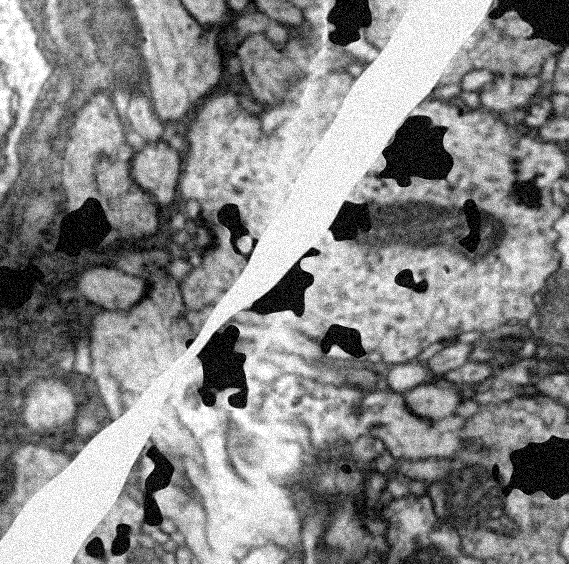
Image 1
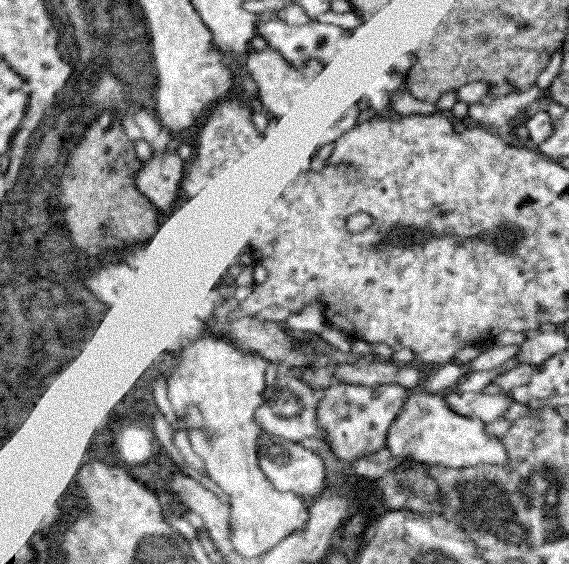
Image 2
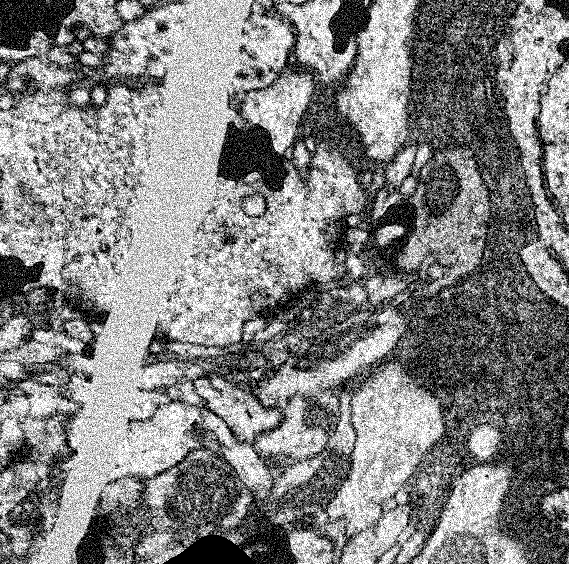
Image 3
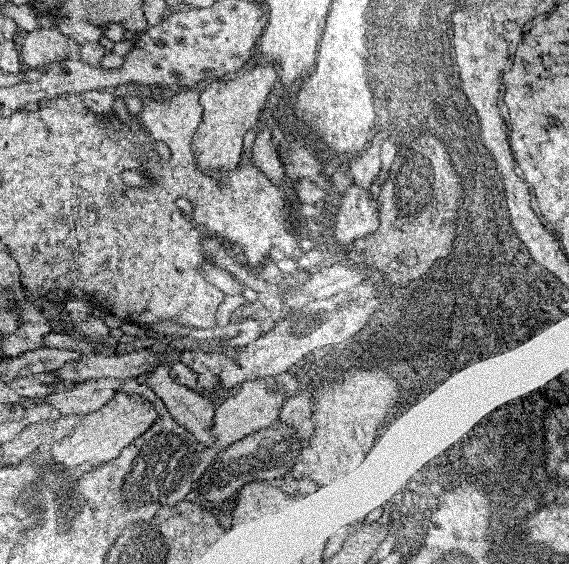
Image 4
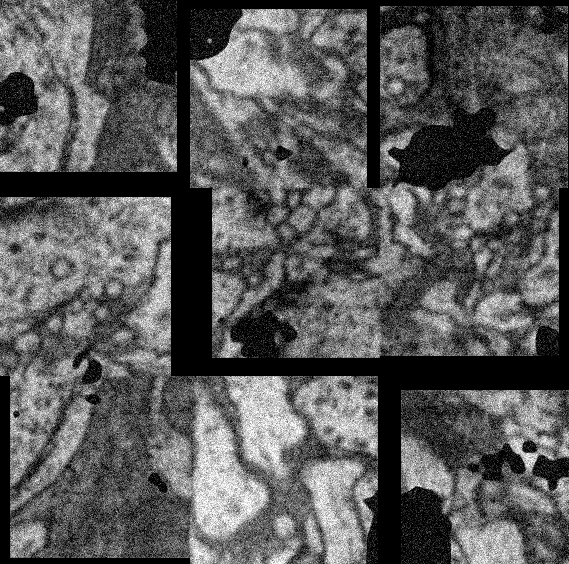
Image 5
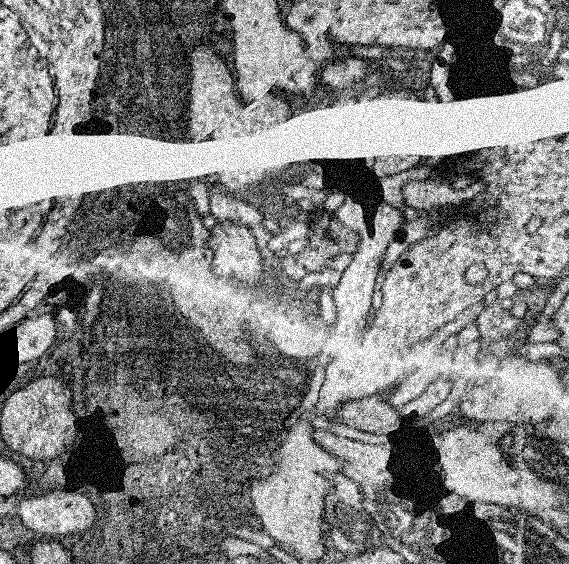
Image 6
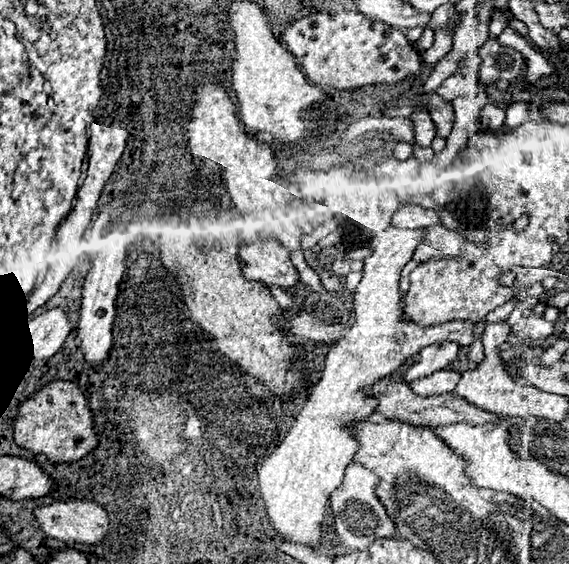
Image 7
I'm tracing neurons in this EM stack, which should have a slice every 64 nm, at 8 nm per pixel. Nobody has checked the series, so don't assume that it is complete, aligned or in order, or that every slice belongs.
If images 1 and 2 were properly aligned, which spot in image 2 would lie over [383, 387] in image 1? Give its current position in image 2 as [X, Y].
[415, 389]

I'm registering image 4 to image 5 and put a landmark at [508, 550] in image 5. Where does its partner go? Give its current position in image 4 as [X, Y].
[256, 502]

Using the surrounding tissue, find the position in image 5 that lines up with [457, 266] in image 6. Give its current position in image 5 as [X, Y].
[45, 258]

